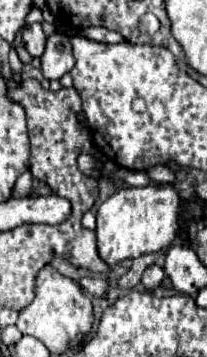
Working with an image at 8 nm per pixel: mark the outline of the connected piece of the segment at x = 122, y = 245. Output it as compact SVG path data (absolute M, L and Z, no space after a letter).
M172 185L160 187L128 187L108 197L96 213L98 255L110 267L124 259L136 259L144 253L156 253L170 245L178 231L180 197Z

